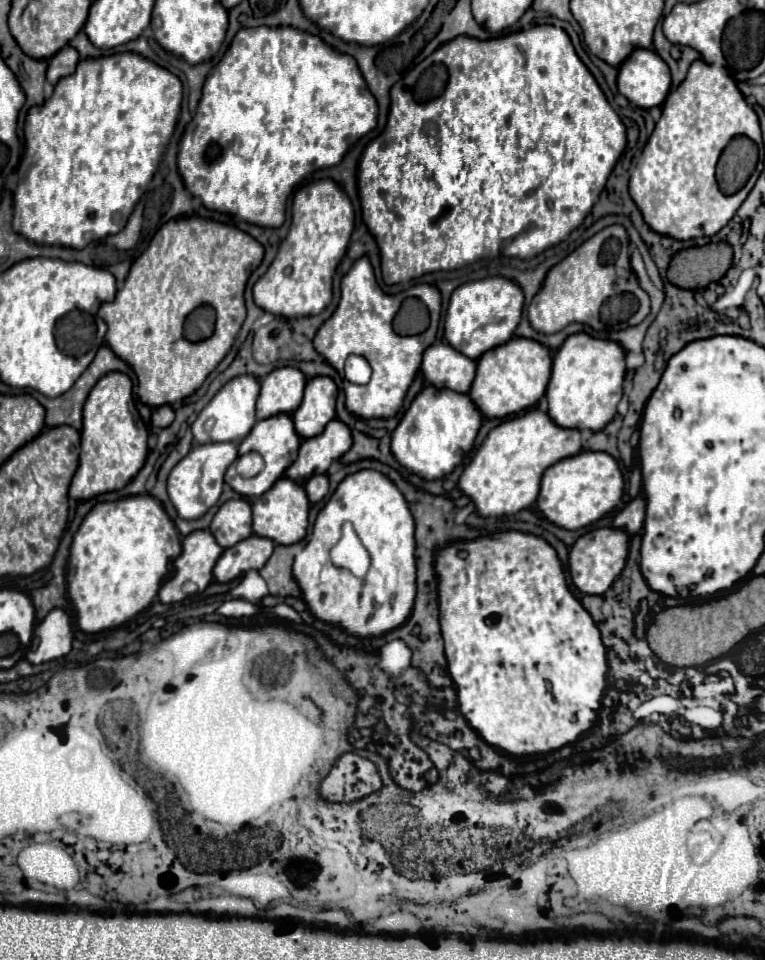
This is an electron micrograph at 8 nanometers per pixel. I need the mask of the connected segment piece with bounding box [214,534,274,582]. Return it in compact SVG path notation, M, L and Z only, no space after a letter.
M252 534L250 538L238 542L236 546L222 552L214 566L214 578L218 582L230 582L242 576L246 570L260 570L274 550L274 542L270 538L262 538Z

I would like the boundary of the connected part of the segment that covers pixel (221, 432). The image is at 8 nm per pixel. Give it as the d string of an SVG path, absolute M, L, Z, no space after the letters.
M242 374L240 378L232 378L232 382L226 382L216 396L204 406L204 410L198 414L196 422L192 424L192 434L198 444L206 442L240 442L248 430L252 430L256 422L256 398L260 392L258 378L252 378L252 374Z

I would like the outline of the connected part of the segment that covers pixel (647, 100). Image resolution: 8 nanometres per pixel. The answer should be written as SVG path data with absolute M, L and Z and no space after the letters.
M634 50L618 68L618 92L640 108L660 106L670 90L670 70L654 50Z

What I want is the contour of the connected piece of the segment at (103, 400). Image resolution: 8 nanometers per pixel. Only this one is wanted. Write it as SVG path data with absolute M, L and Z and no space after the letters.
M108 372L86 398L80 466L70 484L70 498L88 500L92 496L124 488L144 466L148 454L148 430L134 406L132 380L122 372Z

